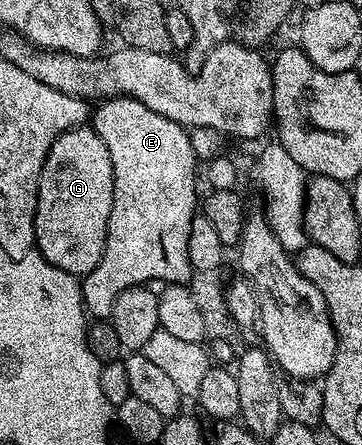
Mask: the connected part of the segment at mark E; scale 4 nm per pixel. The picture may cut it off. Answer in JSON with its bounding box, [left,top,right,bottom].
[82,95,200,320]

